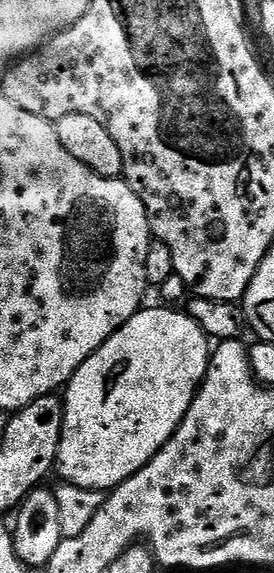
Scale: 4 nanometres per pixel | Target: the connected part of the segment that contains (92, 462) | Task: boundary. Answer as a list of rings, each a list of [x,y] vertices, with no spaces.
[[[172,306],[148,307],[141,307],[140,311],[135,312],[98,351],[90,354],[90,358],[86,358],[86,362],[82,362],[82,366],[78,366],[78,370],[66,385],[66,391],[62,396],[64,401],[64,429],[60,439],[60,458],[58,461],[58,473],[60,472],[61,476],[59,479],[63,483],[73,484],[79,488],[89,488],[95,492],[107,493],[122,482],[129,480],[134,474],[138,474],[138,470],[146,467],[158,454],[158,450],[162,450],[162,446],[166,446],[166,442],[170,442],[170,438],[186,418],[186,414],[196,397],[196,392],[204,382],[210,359],[210,337],[202,330],[202,326],[198,326],[198,322],[194,322],[194,318],[189,316],[187,311],[177,310]]]

